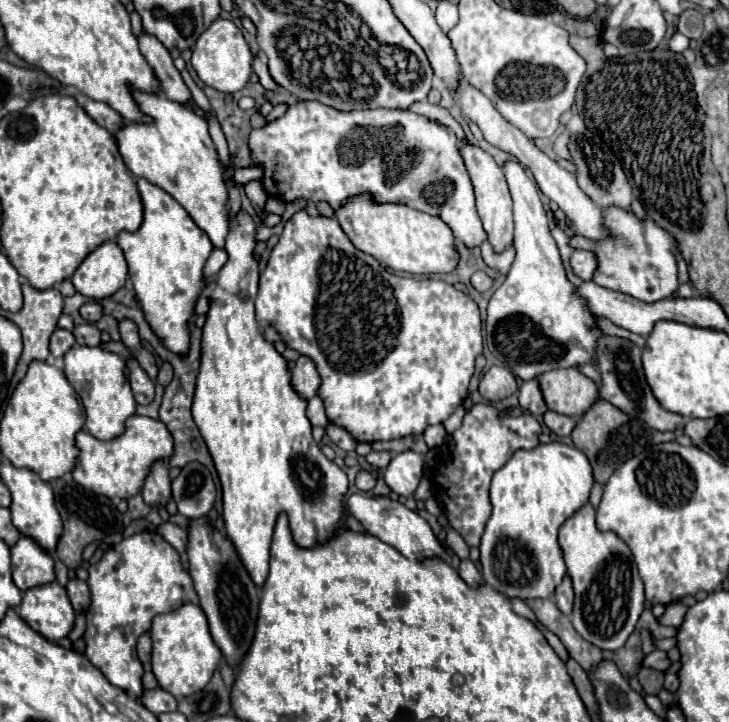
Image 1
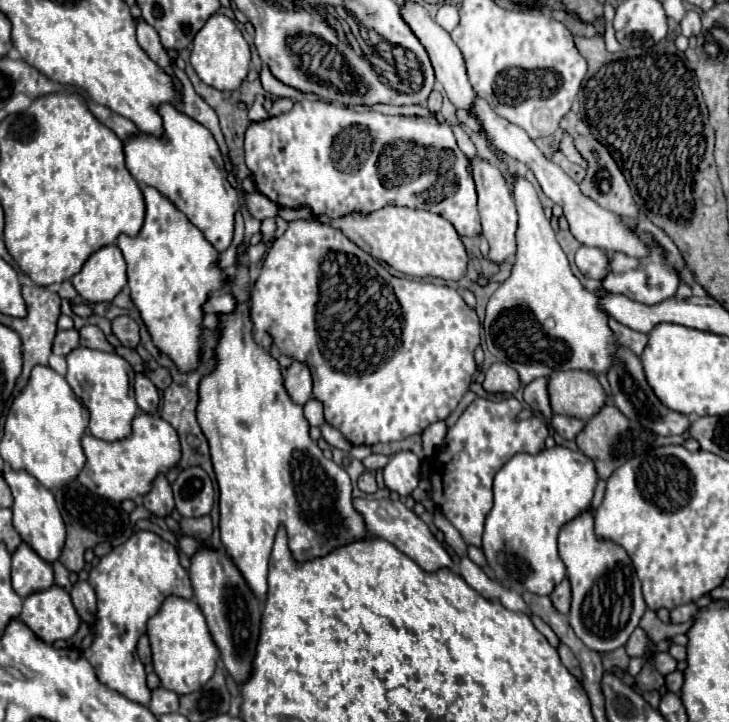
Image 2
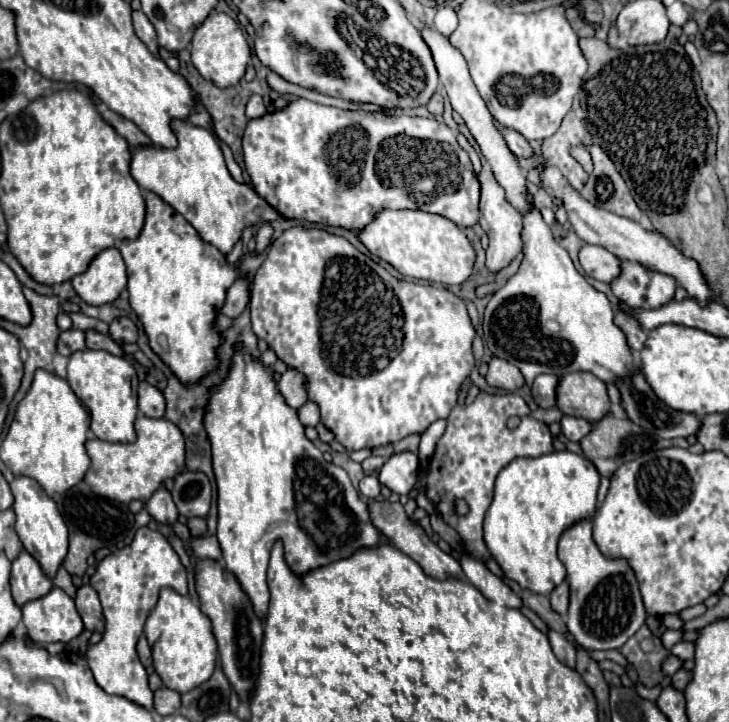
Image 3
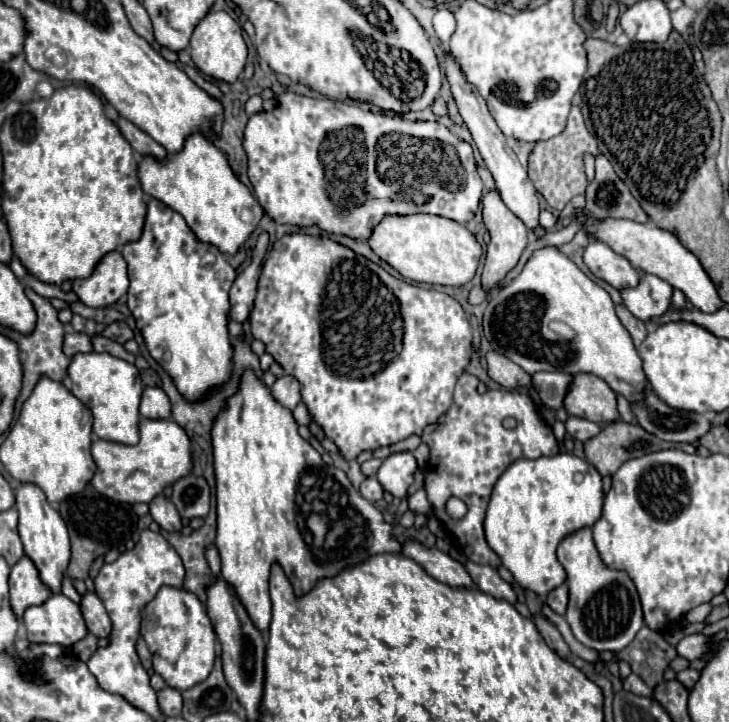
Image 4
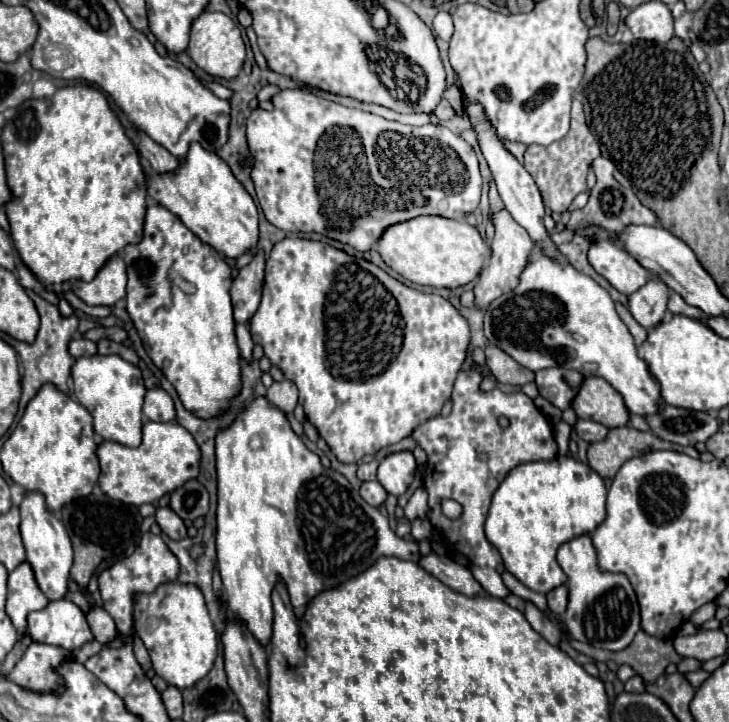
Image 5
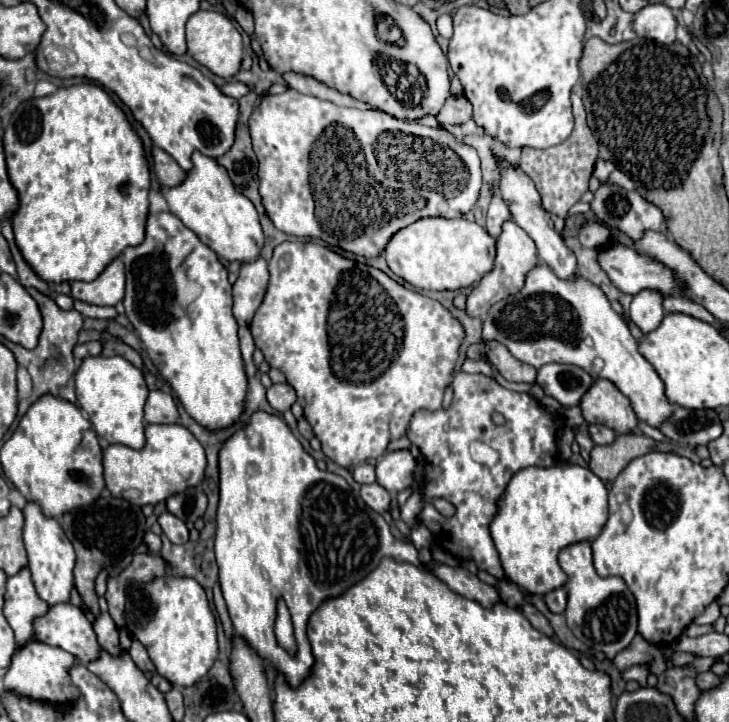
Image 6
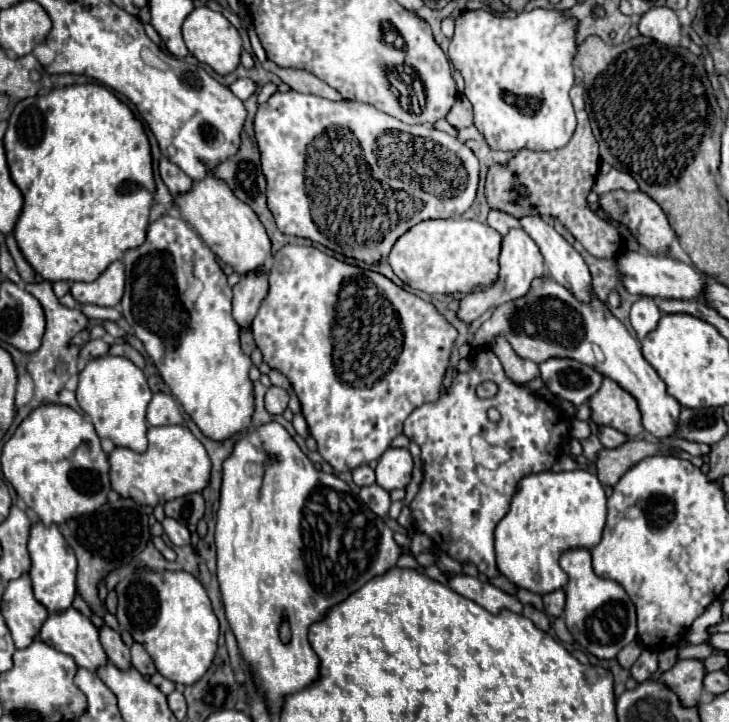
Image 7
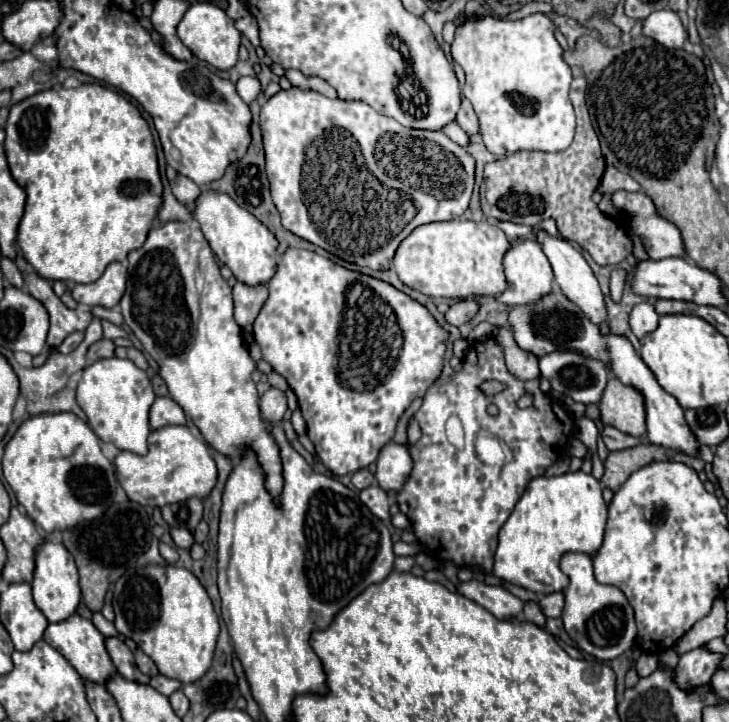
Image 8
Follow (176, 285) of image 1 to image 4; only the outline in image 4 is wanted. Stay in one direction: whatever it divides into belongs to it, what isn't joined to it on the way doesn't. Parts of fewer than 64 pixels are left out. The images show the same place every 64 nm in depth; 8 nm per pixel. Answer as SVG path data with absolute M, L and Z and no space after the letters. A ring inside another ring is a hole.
M158 200L148 202L146 224L140 240L124 244L120 252L128 264L130 276L128 308L136 318L136 326L144 336L150 356L170 374L176 388L184 398L188 398L188 402L208 398L210 390L224 386L234 370L234 346L228 332L228 290L236 278L234 268L216 246L200 242L184 218Z

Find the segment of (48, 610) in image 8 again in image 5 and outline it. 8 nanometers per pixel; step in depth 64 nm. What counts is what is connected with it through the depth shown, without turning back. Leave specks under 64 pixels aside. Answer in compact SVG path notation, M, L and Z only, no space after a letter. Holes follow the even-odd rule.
M26 492L24 500L20 504L20 534L26 548L26 558L34 570L34 578L38 582L38 588L44 592L48 600L62 600L68 592L68 580L70 580L70 568L74 560L70 538L64 530L64 524L46 508L46 502L40 492Z

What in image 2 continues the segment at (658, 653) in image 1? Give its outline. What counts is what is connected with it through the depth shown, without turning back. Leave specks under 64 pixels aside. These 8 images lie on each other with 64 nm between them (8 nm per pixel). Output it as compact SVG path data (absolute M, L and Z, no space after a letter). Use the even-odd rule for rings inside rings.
M660 652L660 654L656 654L656 656L654 656L654 664L656 664L658 672L664 674L664 676L676 670L676 660L674 660L668 652Z

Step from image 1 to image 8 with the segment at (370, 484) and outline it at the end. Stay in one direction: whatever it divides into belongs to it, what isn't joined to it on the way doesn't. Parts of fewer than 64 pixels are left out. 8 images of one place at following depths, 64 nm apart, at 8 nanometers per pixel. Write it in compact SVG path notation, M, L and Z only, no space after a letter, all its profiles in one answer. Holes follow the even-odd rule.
M368 486L366 490L360 492L360 500L370 508L370 512L374 516L378 516L380 520L390 520L390 502L386 492L380 486Z

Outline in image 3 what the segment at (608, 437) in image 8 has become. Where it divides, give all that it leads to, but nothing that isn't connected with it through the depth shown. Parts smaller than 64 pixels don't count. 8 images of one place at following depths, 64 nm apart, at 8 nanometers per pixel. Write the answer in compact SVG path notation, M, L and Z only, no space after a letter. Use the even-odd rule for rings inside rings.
M564 416L562 418L562 422L560 422L560 426L562 426L562 434L568 438L568 440L580 440L580 438L584 438L584 434L590 434L592 432L592 422L588 422L588 420L584 420L584 418L574 418L574 416Z

